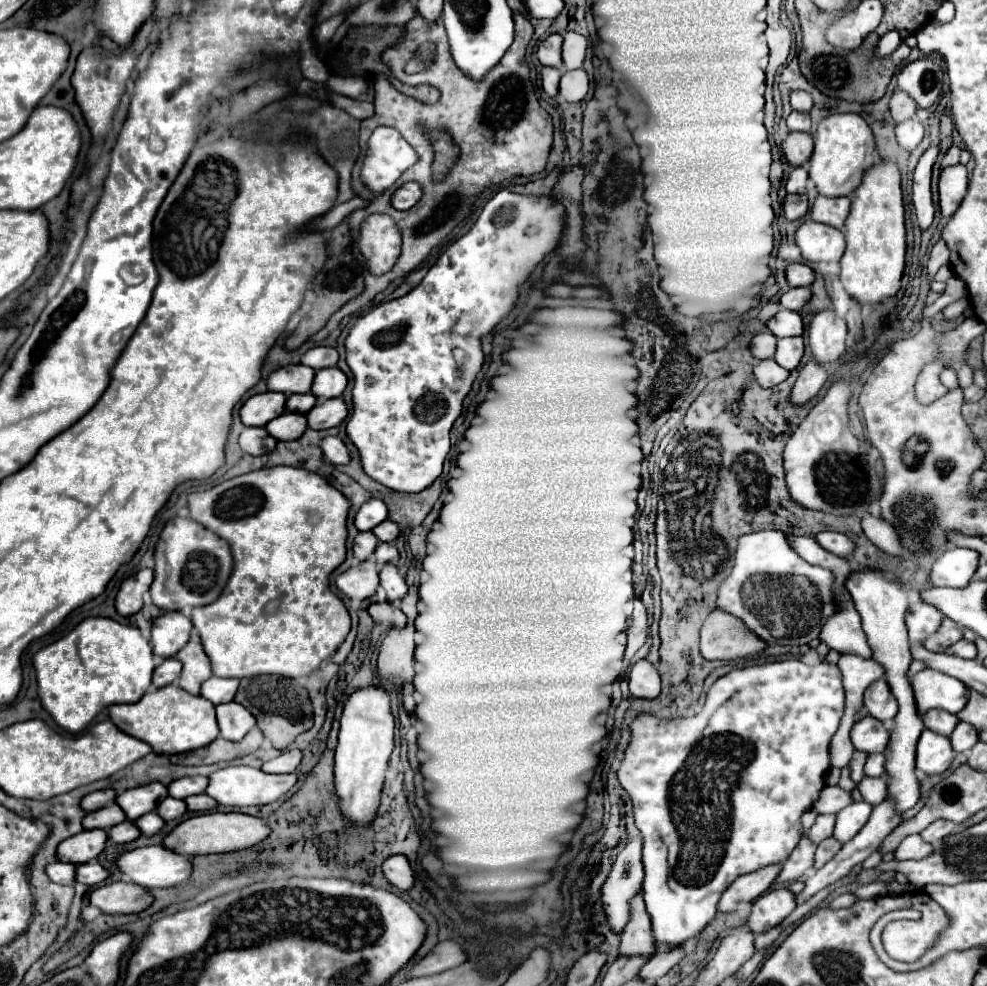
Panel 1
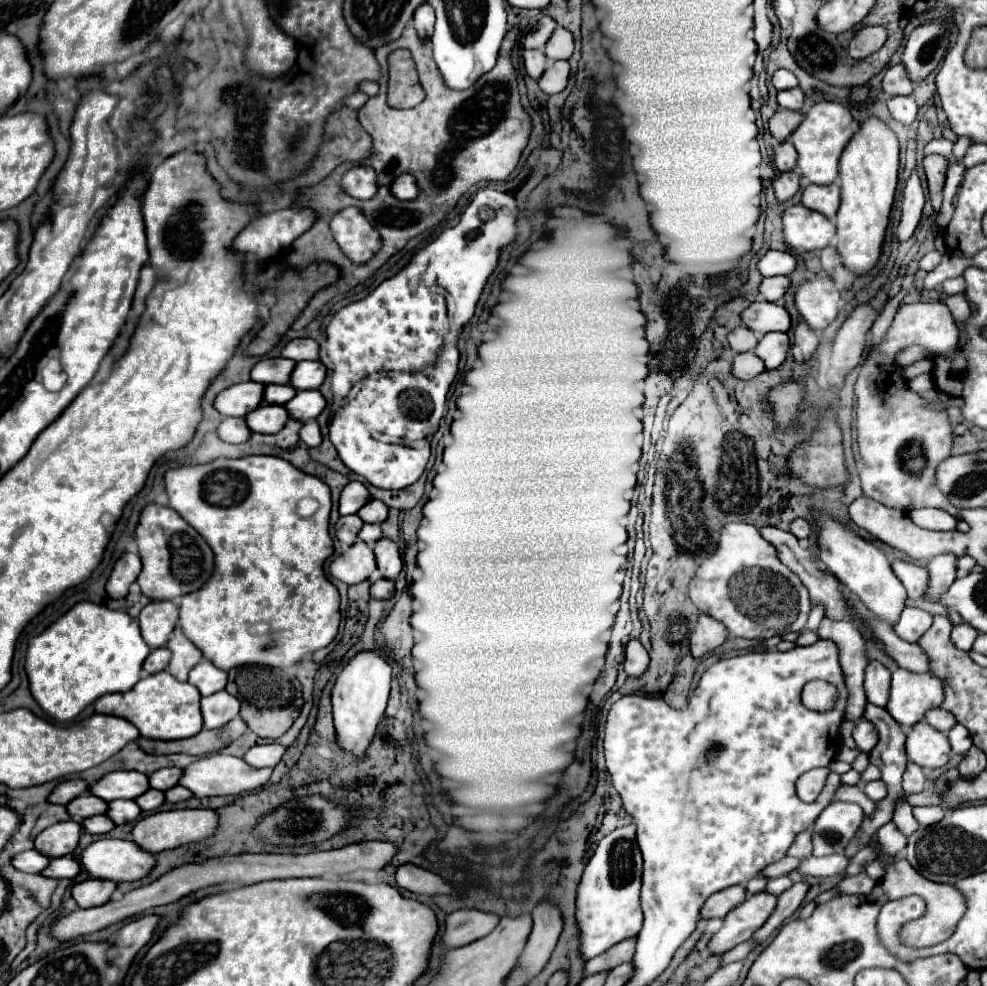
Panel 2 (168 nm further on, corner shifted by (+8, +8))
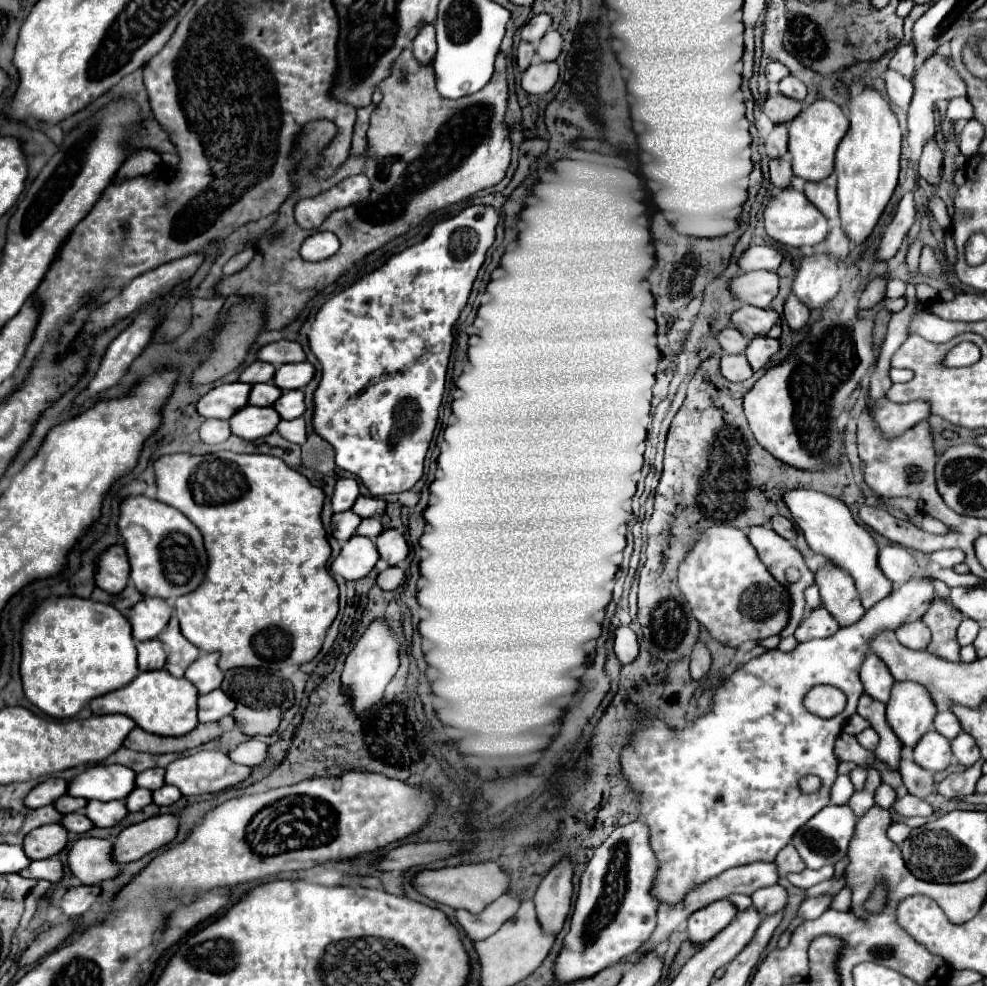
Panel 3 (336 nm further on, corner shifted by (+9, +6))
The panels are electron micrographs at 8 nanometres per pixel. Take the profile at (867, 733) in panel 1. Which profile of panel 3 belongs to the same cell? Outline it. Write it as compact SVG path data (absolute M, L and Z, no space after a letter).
M865 729L865 731L861 731L861 733L857 735L857 741L859 741L865 749L873 751L873 749L877 747L877 743L879 743L879 735L877 735L875 729Z

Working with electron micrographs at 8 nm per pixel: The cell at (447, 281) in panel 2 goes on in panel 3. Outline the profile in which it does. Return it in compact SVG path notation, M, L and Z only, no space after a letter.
M471 205L455 217L435 223L421 243L391 255L379 269L325 301L311 323L309 349L323 367L321 383L313 393L313 431L335 447L335 463L357 475L373 497L409 491L423 477L425 455L443 399L452 330L485 253L495 241L497 223L499 213L489 205Z

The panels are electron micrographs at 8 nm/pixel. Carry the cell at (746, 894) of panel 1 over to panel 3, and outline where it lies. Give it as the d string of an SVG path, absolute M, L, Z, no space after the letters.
M721 899L715 901L689 917L687 923L687 939L695 945L703 945L711 941L719 931L723 931L737 915L737 909L731 901Z

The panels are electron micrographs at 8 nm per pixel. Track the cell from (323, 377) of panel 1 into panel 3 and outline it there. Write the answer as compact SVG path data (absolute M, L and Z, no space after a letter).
M303 361L303 363L287 363L287 365L281 365L277 369L277 373L273 375L273 383L281 391L303 389L313 379L313 373L315 373L315 369L307 361Z

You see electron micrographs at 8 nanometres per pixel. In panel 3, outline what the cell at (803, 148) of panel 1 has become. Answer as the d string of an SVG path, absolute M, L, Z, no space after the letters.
M769 91L763 103L763 113L767 113L773 123L789 123L797 117L797 113L801 113L801 109L803 107L799 101L793 101L791 97L781 97L781 93L775 91Z

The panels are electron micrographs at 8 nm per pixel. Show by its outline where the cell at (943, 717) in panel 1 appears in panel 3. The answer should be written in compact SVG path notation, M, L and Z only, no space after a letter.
M939 711L937 717L935 717L933 727L935 727L937 733L941 733L943 737L947 737L949 741L963 731L961 725L959 725L959 721L957 721L957 717L951 711Z

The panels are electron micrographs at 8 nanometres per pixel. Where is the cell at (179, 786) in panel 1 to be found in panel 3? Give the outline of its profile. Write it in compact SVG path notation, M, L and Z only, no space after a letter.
M161 767L145 769L145 771L141 771L141 773L135 775L135 785L137 785L137 787L145 787L145 789L155 791L155 789L159 789L159 787L165 785L163 775L165 775L165 769L161 769Z

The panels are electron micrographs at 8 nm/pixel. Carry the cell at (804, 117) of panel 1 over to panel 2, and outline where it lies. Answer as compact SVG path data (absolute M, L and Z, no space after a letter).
M796 87L796 89L788 89L788 91L780 91L778 93L778 103L782 109L788 111L800 111L804 105L804 93Z

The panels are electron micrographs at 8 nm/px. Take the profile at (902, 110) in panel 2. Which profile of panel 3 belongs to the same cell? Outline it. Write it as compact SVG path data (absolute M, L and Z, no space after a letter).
M887 69L885 83L887 83L889 99L895 101L899 107L907 109L911 103L911 97L913 97L913 83L905 75L897 73L895 69Z

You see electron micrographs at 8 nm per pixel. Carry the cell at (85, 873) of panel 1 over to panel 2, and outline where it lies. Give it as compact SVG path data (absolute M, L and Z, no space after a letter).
M68 855L68 857L58 857L58 859L52 859L50 865L42 871L42 875L46 877L56 877L56 879L74 879L76 875L80 873L80 863Z

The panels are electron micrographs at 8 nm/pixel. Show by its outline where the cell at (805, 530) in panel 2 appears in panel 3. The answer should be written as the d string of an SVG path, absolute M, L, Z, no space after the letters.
M781 515L773 517L773 519L769 521L769 527L771 527L777 535L781 535L783 539L787 539L787 541L795 541L795 539L797 539L797 531L795 531L793 523L791 523L789 519L781 517Z

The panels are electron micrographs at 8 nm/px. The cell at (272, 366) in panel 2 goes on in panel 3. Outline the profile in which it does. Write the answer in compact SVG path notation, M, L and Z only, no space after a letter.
M255 361L255 363L247 365L241 371L239 381L249 383L249 385L255 385L255 383L273 383L273 373L275 373L273 365L263 363L263 361Z

